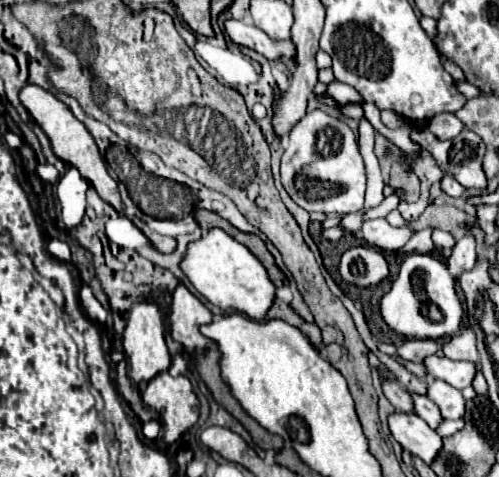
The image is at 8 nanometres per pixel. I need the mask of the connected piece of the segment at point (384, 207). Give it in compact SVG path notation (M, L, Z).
M393 194L393 196L389 196L389 198L385 198L377 208L371 208L369 212L365 212L365 218L367 220L371 220L371 218L379 218L379 216L387 216L391 210L395 210L397 206L399 206L399 202L401 202L401 196L397 196L397 194Z

